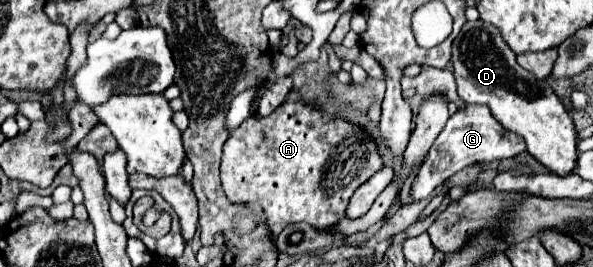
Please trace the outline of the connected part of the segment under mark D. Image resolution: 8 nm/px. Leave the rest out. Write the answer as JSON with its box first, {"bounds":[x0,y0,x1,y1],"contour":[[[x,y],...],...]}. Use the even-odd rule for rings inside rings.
{"bounds":[451,22,577,176],"contour":[[[465,22],[451,46],[451,66],[457,92],[467,104],[483,104],[503,124],[503,128],[519,134],[531,156],[557,176],[567,176],[577,164],[577,134],[573,136],[573,120],[561,100],[545,80],[537,80],[521,68],[513,50],[505,44],[499,30],[487,22]]]}

